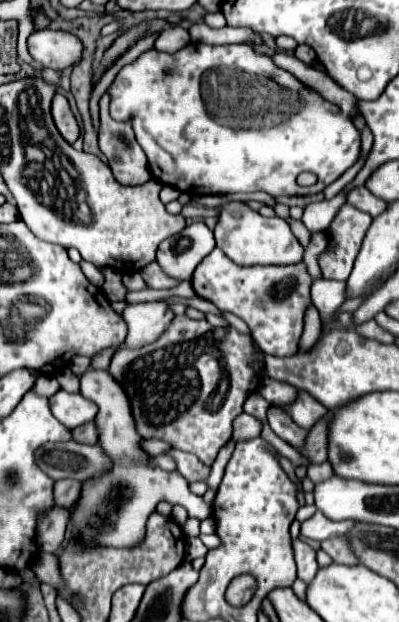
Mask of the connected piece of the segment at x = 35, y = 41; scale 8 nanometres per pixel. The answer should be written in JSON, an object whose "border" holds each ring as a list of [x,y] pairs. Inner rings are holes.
{"border":[[[35,30],[29,36],[29,54],[45,68],[65,70],[81,62],[83,42],[65,30]]]}

